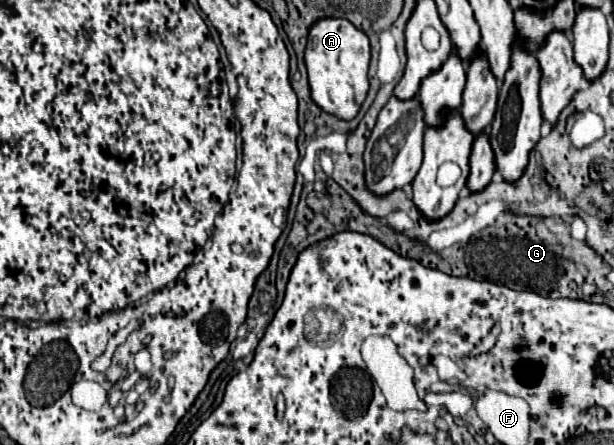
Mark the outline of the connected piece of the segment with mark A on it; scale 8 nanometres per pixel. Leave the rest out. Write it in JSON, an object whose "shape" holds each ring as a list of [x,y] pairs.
{"shape":[[[319,18],[311,24],[305,48],[305,66],[309,74],[311,98],[319,108],[329,114],[335,114],[343,120],[351,120],[357,116],[367,90],[367,68],[369,68],[371,46],[369,38],[363,30],[353,26],[345,18]]]}

